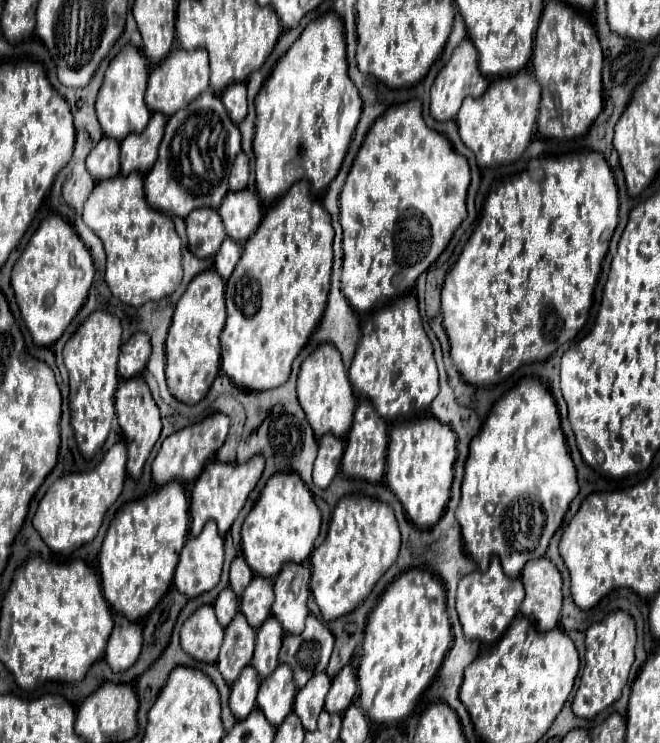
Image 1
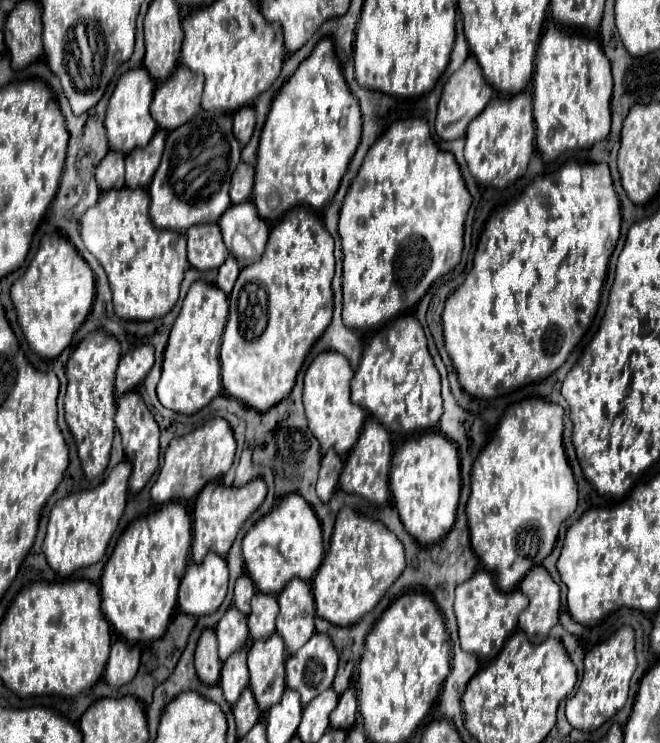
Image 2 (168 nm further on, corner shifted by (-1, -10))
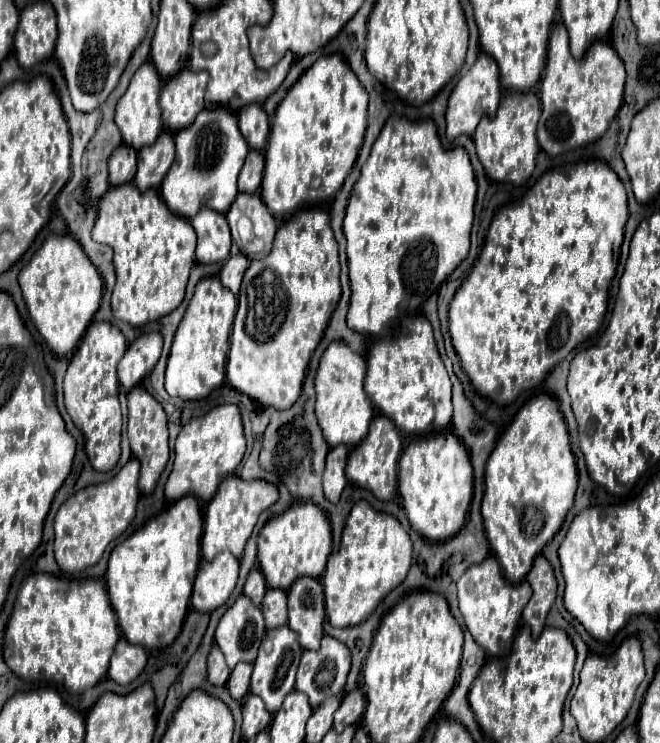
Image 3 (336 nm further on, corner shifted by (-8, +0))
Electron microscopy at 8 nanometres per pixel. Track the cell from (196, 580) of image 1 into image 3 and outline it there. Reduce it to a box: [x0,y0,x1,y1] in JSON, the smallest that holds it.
[191,551,239,613]

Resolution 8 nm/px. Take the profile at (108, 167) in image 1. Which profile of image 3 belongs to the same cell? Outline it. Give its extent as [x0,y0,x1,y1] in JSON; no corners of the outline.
[109,145,137,183]

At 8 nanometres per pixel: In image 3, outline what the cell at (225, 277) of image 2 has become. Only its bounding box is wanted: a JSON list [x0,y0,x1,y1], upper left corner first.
[219,253,249,293]

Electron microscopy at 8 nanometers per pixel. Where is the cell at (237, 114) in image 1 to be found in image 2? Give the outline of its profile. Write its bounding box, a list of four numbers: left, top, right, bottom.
[234,107,256,145]

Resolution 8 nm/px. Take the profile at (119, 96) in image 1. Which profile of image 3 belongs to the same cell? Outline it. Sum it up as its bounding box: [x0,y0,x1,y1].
[115,61,161,149]

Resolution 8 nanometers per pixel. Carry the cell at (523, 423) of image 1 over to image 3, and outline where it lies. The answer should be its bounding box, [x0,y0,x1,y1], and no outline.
[481,393,577,583]

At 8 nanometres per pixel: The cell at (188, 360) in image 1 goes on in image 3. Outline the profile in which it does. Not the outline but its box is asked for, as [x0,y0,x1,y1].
[165,277,237,399]

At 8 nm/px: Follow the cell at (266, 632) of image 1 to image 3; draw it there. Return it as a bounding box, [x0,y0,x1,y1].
[251,627,301,713]

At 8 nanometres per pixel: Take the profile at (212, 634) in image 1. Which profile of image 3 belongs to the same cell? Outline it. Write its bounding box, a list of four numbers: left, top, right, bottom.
[207,643,229,685]

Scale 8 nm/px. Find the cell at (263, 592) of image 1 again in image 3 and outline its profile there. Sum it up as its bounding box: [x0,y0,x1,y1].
[261,589,287,629]

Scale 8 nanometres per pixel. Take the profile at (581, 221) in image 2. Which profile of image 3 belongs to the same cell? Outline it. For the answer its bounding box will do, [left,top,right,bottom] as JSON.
[449,159,629,405]

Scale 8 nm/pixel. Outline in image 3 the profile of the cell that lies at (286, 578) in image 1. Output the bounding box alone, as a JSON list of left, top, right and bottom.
[289,577,325,649]

